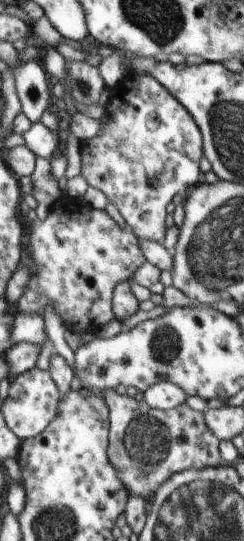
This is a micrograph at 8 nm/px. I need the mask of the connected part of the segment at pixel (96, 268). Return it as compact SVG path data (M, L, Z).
M62 198L59 202L56 202L51 207L51 213L47 219L36 219L27 221L24 223L27 227L27 267L30 269L29 281L24 290L23 295L19 298L16 306L19 307L19 313L39 313L43 315L47 305L51 305L56 313L61 317L65 323L67 330L79 334L79 333L95 333L101 325L109 323L113 319L113 311L111 311L111 297L113 297L113 289L115 285L121 281L127 281L127 279L132 278L132 276L137 272L137 269L146 263L146 257L143 255L143 251L139 249L138 237L133 235L131 231L123 229L119 223L115 223L111 217L106 213L106 211L94 210L86 201L83 199L71 199Z

